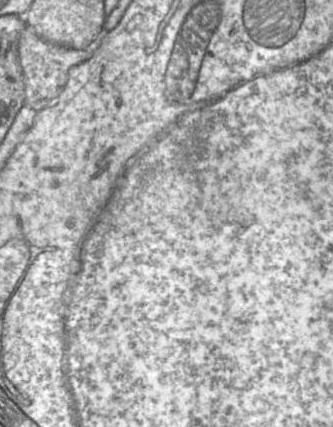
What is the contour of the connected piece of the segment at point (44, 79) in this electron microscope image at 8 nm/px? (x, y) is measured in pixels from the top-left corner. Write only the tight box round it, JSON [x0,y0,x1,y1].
[18,26,106,112]

